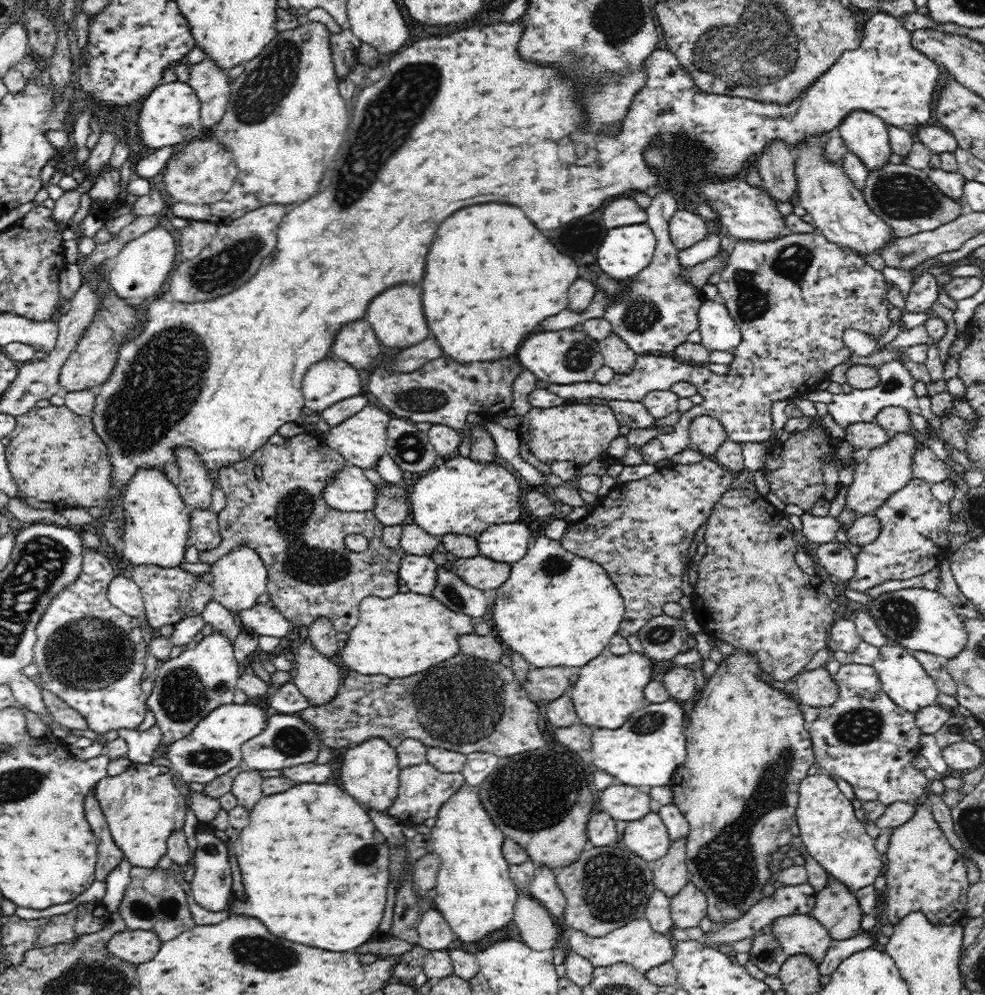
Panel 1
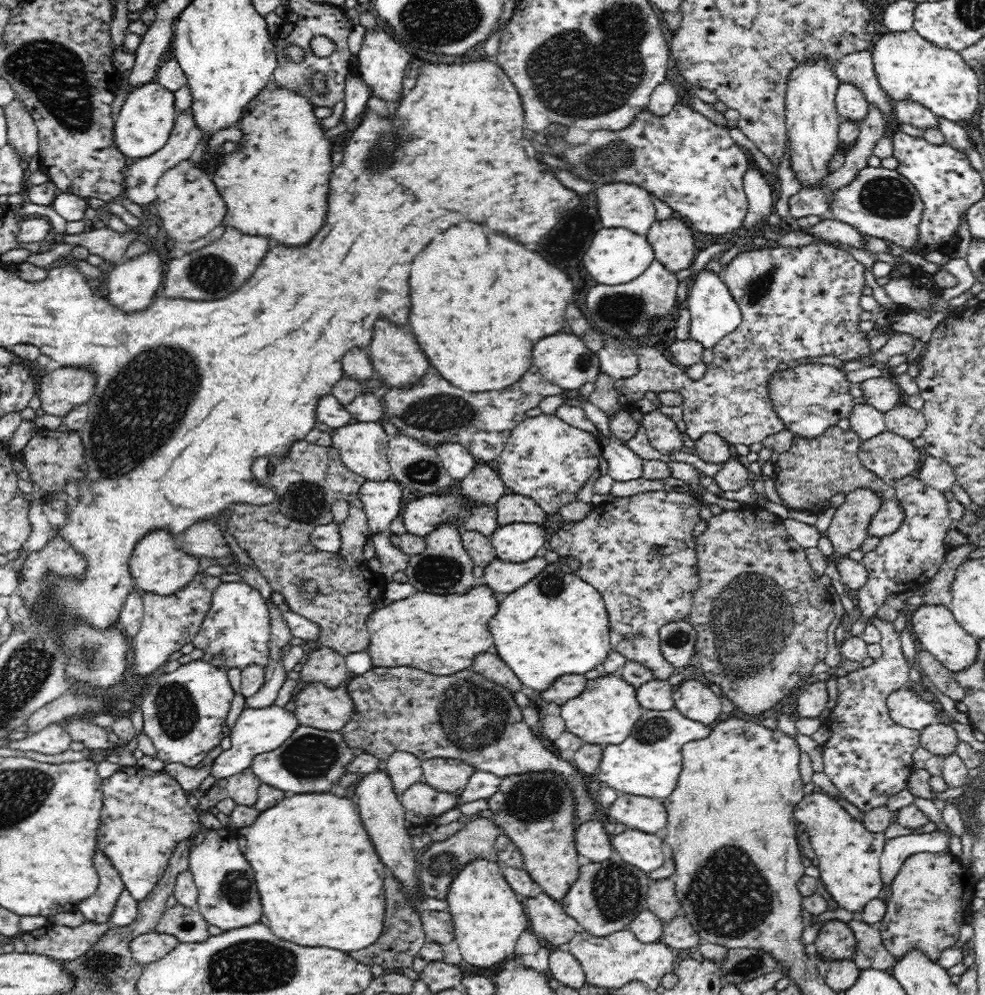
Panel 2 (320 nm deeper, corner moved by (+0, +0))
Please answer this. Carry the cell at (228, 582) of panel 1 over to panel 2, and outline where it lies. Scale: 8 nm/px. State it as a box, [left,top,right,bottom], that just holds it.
[193,582,271,669]

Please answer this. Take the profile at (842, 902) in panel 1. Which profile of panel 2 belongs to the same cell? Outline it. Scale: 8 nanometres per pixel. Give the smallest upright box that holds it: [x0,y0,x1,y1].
[815,919,856,962]

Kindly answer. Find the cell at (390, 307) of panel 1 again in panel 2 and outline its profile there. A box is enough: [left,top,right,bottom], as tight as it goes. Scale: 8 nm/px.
[368,320,431,391]

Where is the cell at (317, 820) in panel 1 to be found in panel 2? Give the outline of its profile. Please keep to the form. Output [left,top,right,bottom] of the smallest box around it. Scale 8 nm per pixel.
[237,794,384,952]

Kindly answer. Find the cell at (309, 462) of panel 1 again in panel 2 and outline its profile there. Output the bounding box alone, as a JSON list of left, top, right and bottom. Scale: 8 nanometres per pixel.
[227,438,388,656]

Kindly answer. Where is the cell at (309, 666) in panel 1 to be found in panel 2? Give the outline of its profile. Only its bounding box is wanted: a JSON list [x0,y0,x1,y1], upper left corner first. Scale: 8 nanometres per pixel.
[294,683,355,732]

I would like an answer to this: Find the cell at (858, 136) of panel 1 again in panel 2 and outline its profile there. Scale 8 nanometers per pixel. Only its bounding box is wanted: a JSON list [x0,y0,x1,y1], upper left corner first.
[835,82,869,122]

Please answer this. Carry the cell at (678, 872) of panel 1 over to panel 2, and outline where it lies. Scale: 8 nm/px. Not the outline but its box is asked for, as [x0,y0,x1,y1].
[646,878,680,924]

